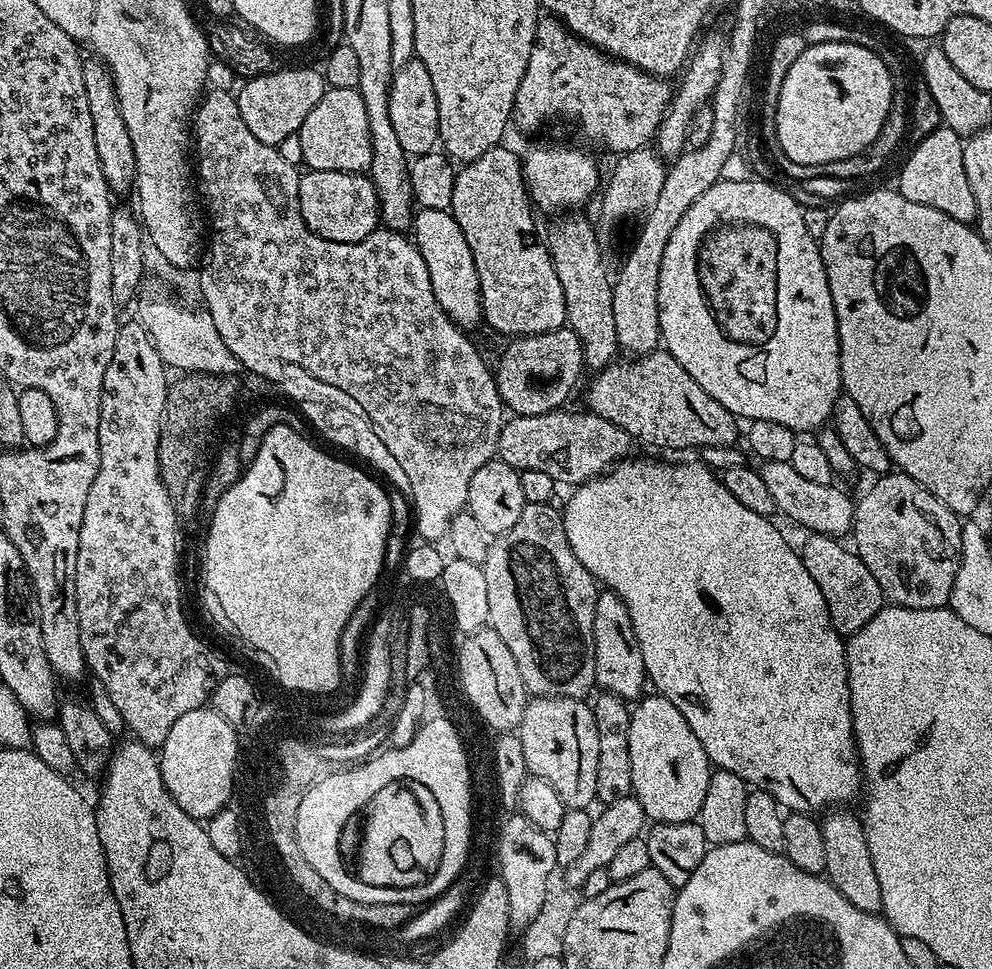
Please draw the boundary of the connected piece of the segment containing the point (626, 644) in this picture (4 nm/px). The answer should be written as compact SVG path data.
M611 590L601 591L594 606L594 674L597 689L607 690L614 696L623 696L628 702L635 701L641 695L646 677L642 650L626 604Z

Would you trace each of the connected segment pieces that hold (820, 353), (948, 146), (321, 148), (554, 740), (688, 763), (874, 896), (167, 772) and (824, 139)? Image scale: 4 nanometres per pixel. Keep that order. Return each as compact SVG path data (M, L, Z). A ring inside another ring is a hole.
M753 178L746 182L726 182L720 179L717 184L710 186L710 190L706 190L706 194L702 194L702 198L698 198L698 202L694 202L694 206L690 206L690 210L686 210L686 214L682 214L682 220L674 226L674 232L670 234L670 240L666 242L666 252L662 254L662 264L658 270L658 322L660 323L660 339L666 351L682 366L682 370L686 370L686 374L690 374L690 378L694 378L694 382L698 382L698 386L702 386L702 390L706 390L706 394L710 394L710 398L722 402L722 406L726 406L726 410L730 410L733 416L737 418L745 416L745 421L748 422L753 420L780 422L782 426L791 428L797 434L803 434L803 432L808 431L811 433L813 430L825 427L831 421L836 400L842 394L840 382L840 339L838 338L838 322L834 314L834 302L830 298L828 275L822 262L820 245L818 240L811 237L809 231L806 230L803 212L804 208L802 204L799 204L790 193L783 192L776 184L767 184L766 181L759 180L759 178Z
M941 126L919 141L915 147L900 172L900 195L910 202L942 210L942 214L950 214L950 218L958 222L972 224L976 218L976 207L974 193L970 191L970 182L966 182L964 140L953 128Z
M328 88L318 106L306 114L306 122L302 122L298 133L299 140L300 156L311 170L367 173L372 165L370 122L359 91Z
M538 696L529 699L526 710L522 714L518 735L522 742L522 754L526 754L526 766L529 773L538 778L546 778L546 782L554 786L558 798L562 798L565 809L588 808L596 800L598 730L594 722L591 703L565 696Z
M645 696L635 707L631 709L630 718L632 795L649 821L657 824L695 821L714 771L706 750L702 750L702 742L698 742L678 706L665 696Z
M836 806L823 813L820 820L822 843L826 849L827 879L858 910L879 913L882 909L882 889L878 886L878 877L874 874L874 862L870 862L870 846L866 842L864 821L859 815L847 812L847 807Z
M205 706L198 710L190 710L190 714L182 714L170 734L166 734L164 747L159 749L158 759L162 770L162 782L166 782L166 790L190 814L201 822L211 820L214 814L218 814L229 803L228 801L228 772L232 772L232 759L236 752L234 743L234 730L230 730L231 721L226 719L219 710Z
M809 44L802 58L790 66L790 74L786 74L786 82L782 82L778 98L777 142L783 156L796 163L822 164L850 158L864 148L869 148L874 138L878 138L892 106L892 75L884 62L872 52L871 47L863 48L857 44Z

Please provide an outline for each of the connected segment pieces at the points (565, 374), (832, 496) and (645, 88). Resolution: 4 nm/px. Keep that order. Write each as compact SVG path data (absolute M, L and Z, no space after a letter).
M565 326L553 332L517 336L507 344L508 349L500 356L500 365L494 368L496 389L505 409L512 416L533 416L561 409L585 369L578 336Z
M763 461L758 471L763 484L770 489L774 497L776 511L782 517L789 516L796 524L808 528L809 533L817 536L835 536L844 538L851 533L856 506L853 497L848 497L840 488L832 484L823 484L820 480L811 480L803 476L792 462Z
M541 18L536 21L536 41L530 50L530 62L526 62L526 74L516 91L516 100L512 104L514 124L524 132L532 132L543 126L555 116L565 116L568 120L577 120L580 128L592 140L600 144L609 144L616 154L628 151L638 152L653 143L658 126L664 117L664 111L672 100L674 88L671 83L661 82L632 64L625 64L599 48L593 48L580 37L569 32L555 18Z

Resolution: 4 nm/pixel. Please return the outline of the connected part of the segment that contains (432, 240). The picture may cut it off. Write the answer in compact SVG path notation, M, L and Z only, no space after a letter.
M420 208L413 215L410 232L426 262L426 270L430 270L430 286L434 286L438 306L457 327L472 330L476 323L481 323L484 307L480 305L480 283L478 270L474 266L474 254L470 254L470 245L466 243L466 234L462 234L462 226L458 226L449 210Z

